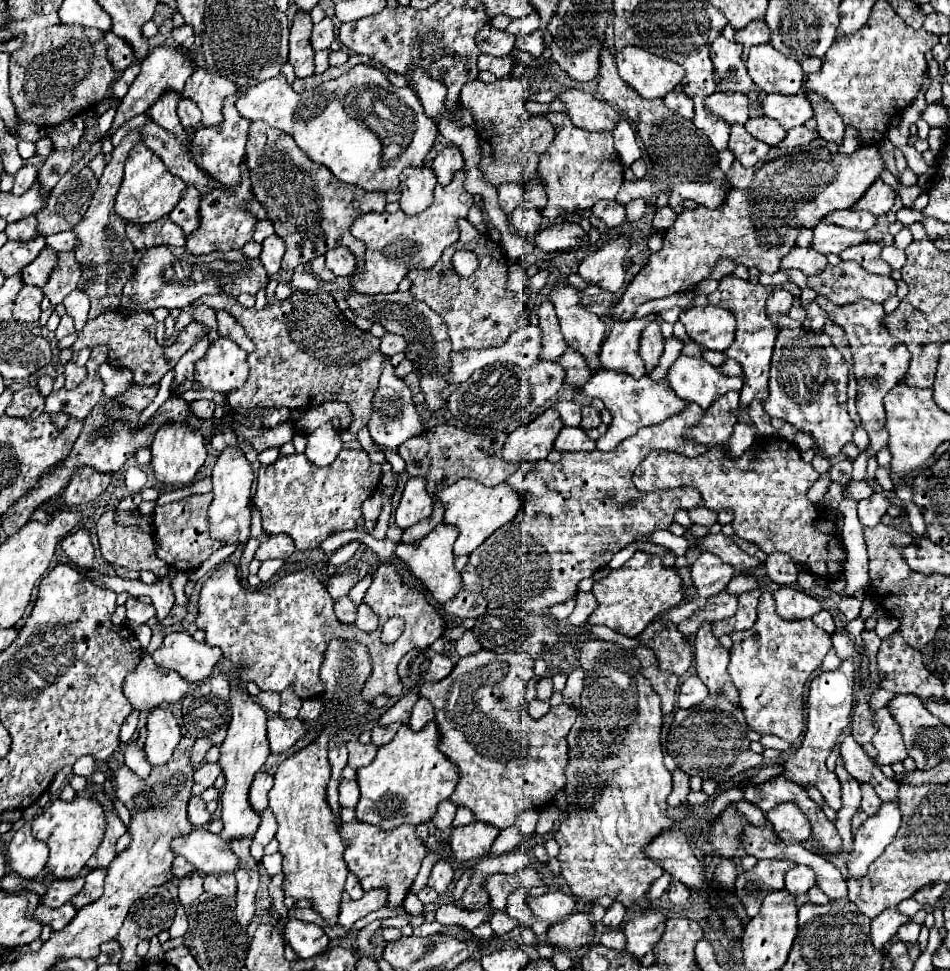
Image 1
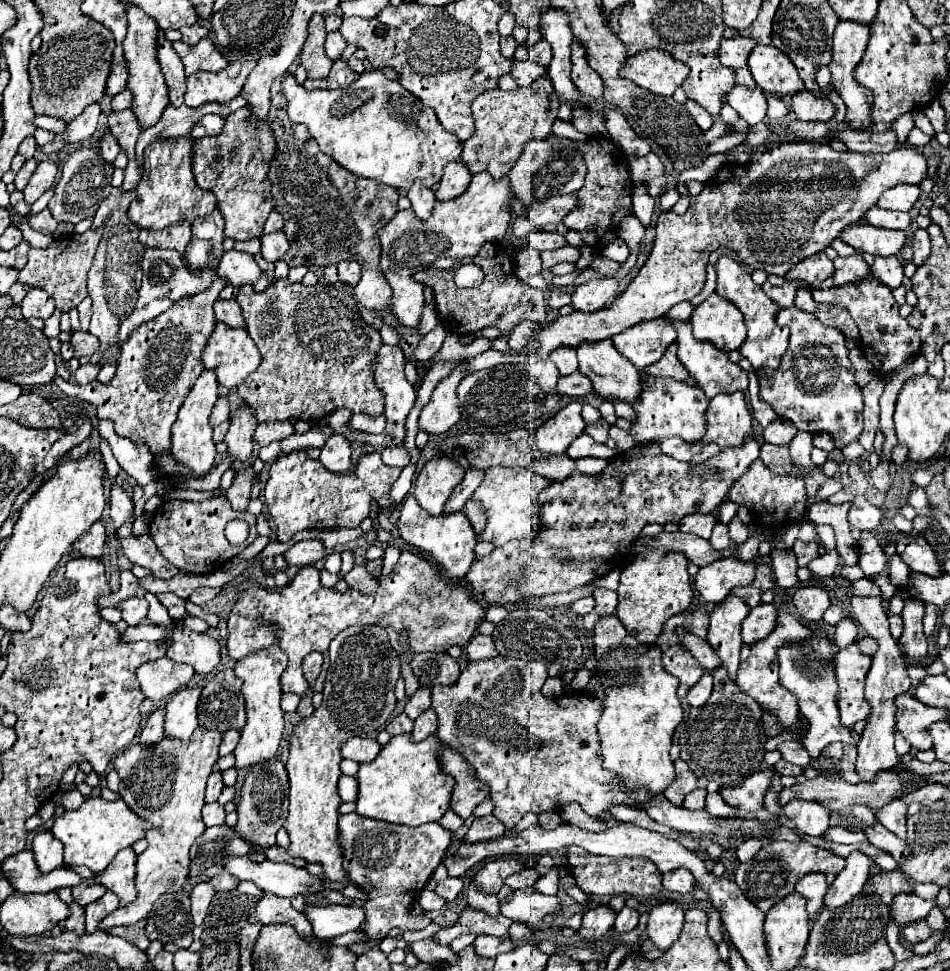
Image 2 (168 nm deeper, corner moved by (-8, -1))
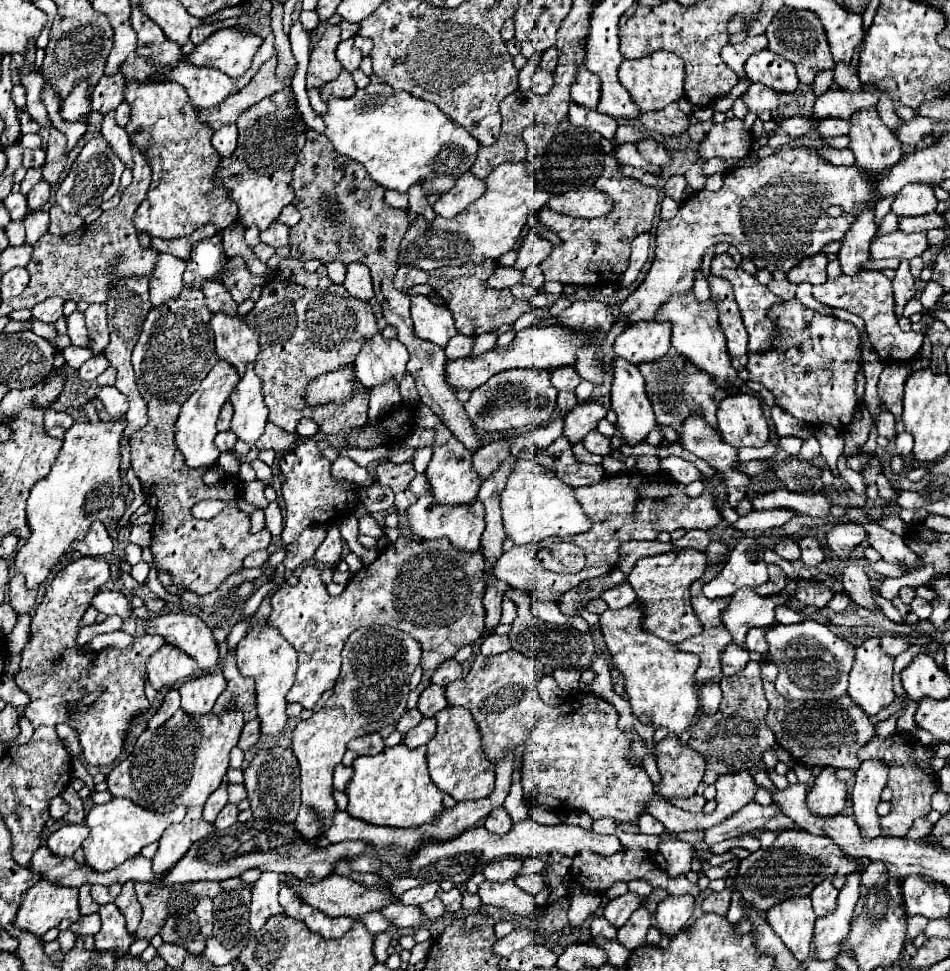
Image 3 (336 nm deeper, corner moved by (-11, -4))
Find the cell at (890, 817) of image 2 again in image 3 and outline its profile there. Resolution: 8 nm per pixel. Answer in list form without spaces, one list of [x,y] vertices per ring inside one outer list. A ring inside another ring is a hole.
[[[920,817],[920,819],[916,819],[916,821],[914,821],[912,829],[908,831],[908,839],[918,841],[918,839],[926,837],[930,831],[932,831],[932,823],[930,823],[926,817]]]

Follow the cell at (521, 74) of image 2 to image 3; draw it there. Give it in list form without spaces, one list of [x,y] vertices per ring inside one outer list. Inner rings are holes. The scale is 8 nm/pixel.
[[[536,69],[534,73],[534,87],[532,91],[534,93],[540,93],[540,95],[546,95],[550,93],[550,89],[554,87],[554,73],[552,71],[544,71],[544,69]]]

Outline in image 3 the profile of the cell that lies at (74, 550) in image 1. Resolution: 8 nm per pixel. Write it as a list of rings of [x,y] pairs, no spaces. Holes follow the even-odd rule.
[[[94,521],[90,525],[88,535],[80,541],[74,541],[72,549],[86,555],[86,557],[106,557],[112,551],[112,539],[110,539],[104,523]]]

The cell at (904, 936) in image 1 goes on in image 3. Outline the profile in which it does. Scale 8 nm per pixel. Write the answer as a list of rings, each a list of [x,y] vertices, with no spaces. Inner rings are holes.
[[[908,917],[908,937],[914,939],[916,935],[920,935],[924,931],[926,923],[928,923],[926,917]]]

